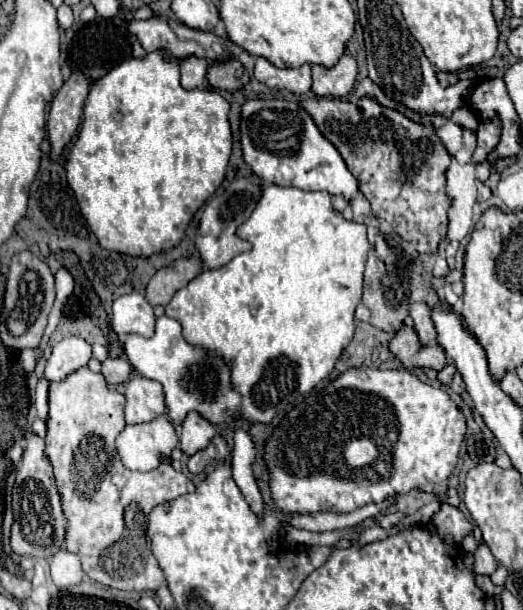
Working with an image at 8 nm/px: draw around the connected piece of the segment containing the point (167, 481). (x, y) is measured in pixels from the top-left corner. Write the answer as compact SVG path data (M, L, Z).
M88 367L78 369L62 383L50 383L48 391L48 433L46 433L46 457L54 467L56 485L62 497L62 511L68 521L66 527L66 549L80 557L84 573L108 587L126 589L126 591L156 591L166 579L164 573L152 555L150 541L146 537L148 515L156 505L174 501L180 495L192 493L194 483L184 475L172 469L170 463L162 463L158 469L148 473L130 471L122 465L114 441L118 433L124 429L124 395L116 389L110 391L104 377L100 373L92 373Z

